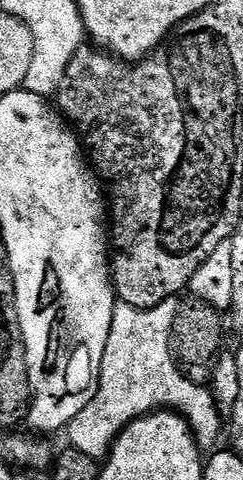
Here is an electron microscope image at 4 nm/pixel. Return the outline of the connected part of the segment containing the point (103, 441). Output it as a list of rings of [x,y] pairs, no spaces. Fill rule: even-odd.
[[[179,298],[167,299],[162,301],[162,305],[154,305],[143,311],[134,305],[117,302],[114,309],[114,321],[110,325],[110,341],[106,341],[106,353],[102,357],[98,393],[94,393],[94,401],[90,401],[90,405],[86,405],[86,409],[82,409],[82,413],[78,413],[78,417],[74,417],[74,421],[66,428],[66,436],[68,435],[69,439],[67,442],[71,447],[86,453],[86,457],[91,459],[107,456],[117,437],[135,419],[163,410],[175,411],[177,415],[182,416],[191,425],[192,433],[196,436],[196,441],[201,448],[212,449],[217,446],[215,443],[220,439],[222,412],[216,403],[215,395],[205,384],[195,383],[185,377],[176,368],[176,361],[172,357],[172,326],[180,305]]]

